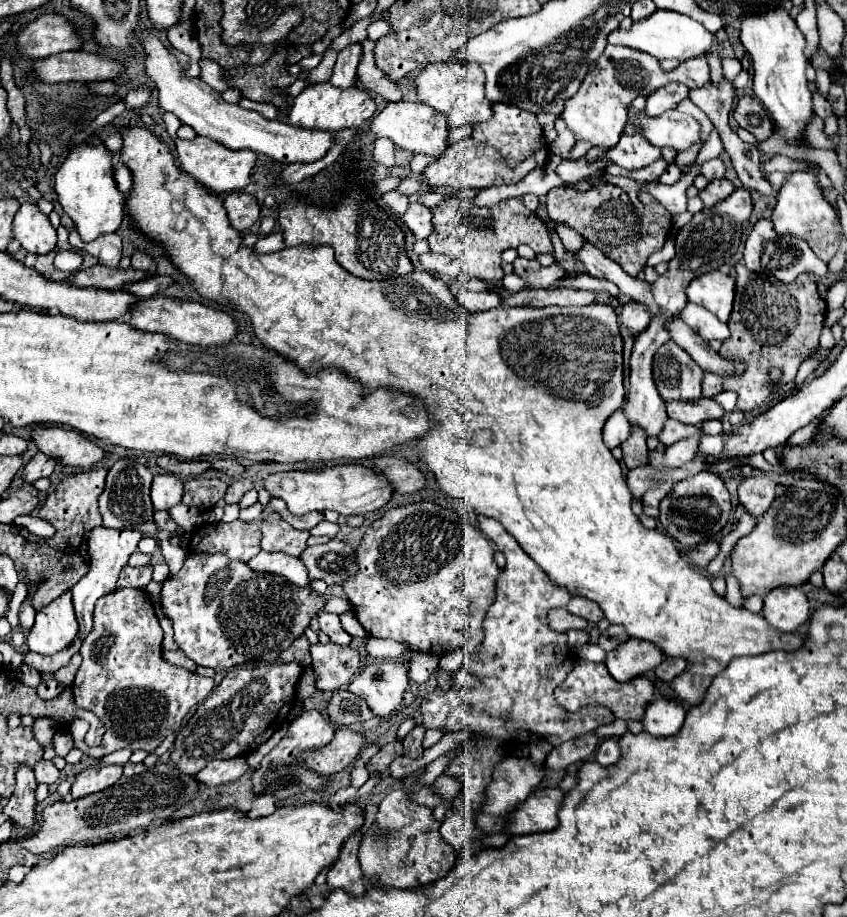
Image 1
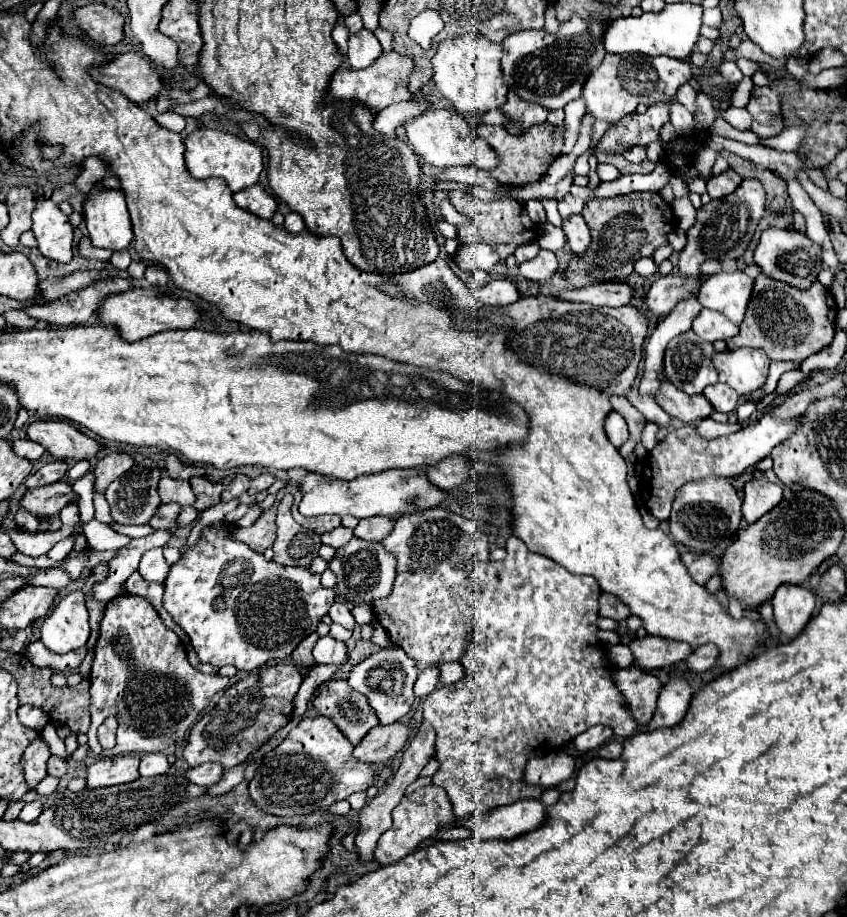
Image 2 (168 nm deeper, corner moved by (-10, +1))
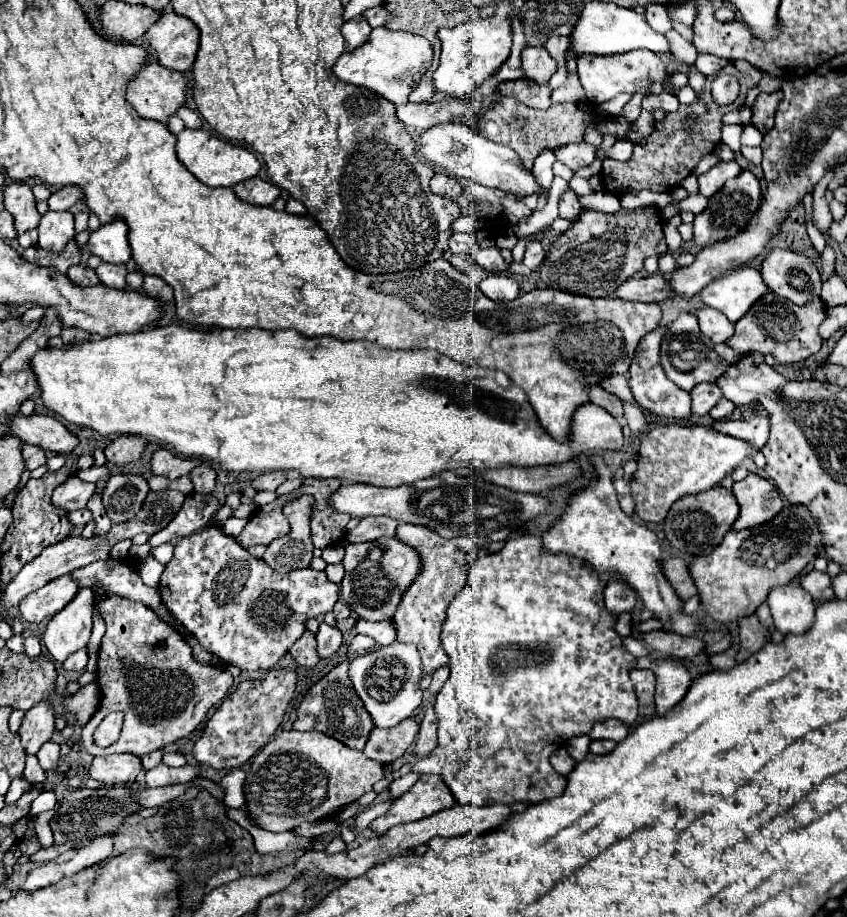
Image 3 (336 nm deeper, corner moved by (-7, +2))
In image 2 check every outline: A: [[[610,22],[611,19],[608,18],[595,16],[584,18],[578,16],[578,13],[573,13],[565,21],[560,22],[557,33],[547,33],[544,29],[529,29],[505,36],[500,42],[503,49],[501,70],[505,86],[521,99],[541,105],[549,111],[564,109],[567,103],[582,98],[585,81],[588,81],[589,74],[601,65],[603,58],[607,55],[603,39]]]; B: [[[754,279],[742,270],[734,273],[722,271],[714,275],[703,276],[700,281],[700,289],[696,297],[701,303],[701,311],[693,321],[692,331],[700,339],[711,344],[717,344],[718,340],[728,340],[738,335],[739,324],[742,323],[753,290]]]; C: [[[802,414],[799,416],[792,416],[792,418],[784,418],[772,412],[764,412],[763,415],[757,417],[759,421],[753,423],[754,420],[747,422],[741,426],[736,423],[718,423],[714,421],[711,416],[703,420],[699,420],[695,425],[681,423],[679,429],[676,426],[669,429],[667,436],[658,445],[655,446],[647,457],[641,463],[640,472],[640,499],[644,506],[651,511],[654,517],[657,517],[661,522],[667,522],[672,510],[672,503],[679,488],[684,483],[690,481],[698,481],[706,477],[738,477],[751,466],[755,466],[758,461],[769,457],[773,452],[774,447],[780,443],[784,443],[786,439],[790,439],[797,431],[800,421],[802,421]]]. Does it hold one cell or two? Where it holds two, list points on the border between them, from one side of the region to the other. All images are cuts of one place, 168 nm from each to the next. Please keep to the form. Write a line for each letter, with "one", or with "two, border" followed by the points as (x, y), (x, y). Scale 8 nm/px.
A: one
B: two, border (702, 308), (717, 310), (738, 326)
C: two, border (694, 425), (695, 431), (706, 439), (732, 433), (741, 427)

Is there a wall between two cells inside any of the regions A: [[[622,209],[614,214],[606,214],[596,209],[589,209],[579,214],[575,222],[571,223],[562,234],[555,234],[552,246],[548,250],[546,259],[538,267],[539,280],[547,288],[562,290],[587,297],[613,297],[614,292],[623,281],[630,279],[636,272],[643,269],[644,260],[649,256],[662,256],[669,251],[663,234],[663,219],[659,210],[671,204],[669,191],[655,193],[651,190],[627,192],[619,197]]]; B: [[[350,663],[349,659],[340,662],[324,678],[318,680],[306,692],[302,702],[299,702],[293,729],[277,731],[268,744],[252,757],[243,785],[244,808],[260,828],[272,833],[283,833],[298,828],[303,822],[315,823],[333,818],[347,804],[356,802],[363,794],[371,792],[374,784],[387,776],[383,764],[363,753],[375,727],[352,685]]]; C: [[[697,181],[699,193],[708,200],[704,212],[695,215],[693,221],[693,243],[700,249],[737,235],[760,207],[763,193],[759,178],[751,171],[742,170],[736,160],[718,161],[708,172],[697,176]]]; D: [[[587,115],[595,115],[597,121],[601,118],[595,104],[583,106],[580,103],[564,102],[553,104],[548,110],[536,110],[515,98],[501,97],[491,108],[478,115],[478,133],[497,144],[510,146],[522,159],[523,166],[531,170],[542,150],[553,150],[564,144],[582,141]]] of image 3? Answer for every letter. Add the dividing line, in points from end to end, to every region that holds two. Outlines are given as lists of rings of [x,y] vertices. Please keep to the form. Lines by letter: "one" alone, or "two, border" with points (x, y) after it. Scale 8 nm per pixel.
A: two, border (622, 209), (631, 211), (653, 207), (658, 210)
B: two, border (292, 729), (320, 731), (338, 739), (352, 749), (362, 751)
C: two, border (742, 171), (728, 179), (707, 199)
D: one

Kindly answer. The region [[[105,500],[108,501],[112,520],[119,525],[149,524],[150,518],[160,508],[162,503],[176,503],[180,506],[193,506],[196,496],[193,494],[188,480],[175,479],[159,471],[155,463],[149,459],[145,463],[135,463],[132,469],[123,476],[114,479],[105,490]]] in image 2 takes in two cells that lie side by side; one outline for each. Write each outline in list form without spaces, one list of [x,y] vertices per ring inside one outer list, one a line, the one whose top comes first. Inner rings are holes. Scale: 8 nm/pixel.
[[[149,459],[145,463],[135,463],[132,469],[123,476],[114,479],[105,490],[105,500],[108,501],[112,520],[119,525],[142,525],[149,524],[150,518],[162,505],[161,496],[158,493],[158,483],[164,472],[159,471],[155,463]]]
[[[163,474],[158,483],[158,493],[162,503],[176,503],[180,506],[193,506],[196,496],[188,480],[175,479]]]

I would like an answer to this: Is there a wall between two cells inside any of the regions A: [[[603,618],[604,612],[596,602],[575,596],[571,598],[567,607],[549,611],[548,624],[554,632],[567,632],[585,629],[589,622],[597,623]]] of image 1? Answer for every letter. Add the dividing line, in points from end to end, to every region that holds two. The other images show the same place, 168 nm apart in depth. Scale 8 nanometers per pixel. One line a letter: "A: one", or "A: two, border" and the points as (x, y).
A: two, border (565, 608), (571, 613), (583, 617), (588, 622)

